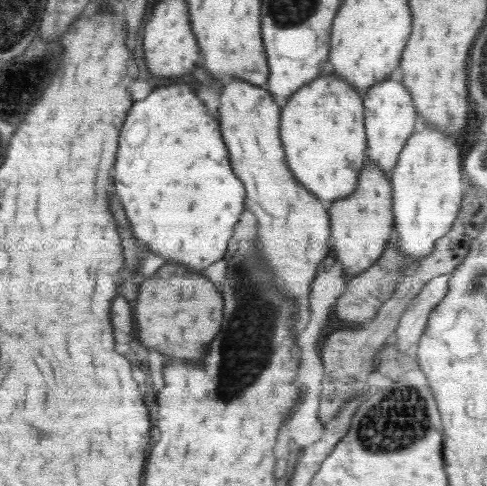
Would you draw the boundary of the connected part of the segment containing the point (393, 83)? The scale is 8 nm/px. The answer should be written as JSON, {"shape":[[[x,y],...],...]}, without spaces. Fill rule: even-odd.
{"shape":[[[390,77],[378,82],[363,95],[367,138],[366,161],[376,164],[388,177],[391,176],[392,169],[396,166],[400,151],[419,126],[418,112],[410,98],[412,96],[406,90],[406,86],[402,84],[402,80],[397,81]]]}

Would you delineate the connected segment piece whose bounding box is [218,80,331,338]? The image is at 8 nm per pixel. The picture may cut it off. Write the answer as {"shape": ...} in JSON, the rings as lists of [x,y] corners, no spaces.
{"shape":[[[232,80],[230,84],[228,84],[228,81],[226,81],[225,86],[221,89],[220,102],[222,106],[218,110],[222,138],[226,148],[228,149],[228,158],[230,160],[232,170],[234,171],[234,175],[243,183],[246,192],[244,204],[246,204],[246,208],[250,209],[250,212],[256,216],[258,224],[258,236],[256,236],[256,240],[258,240],[260,258],[264,260],[264,264],[266,264],[266,266],[270,268],[270,272],[274,274],[274,285],[276,288],[278,288],[278,292],[280,292],[282,296],[286,294],[286,298],[288,298],[288,300],[290,300],[290,302],[293,304],[293,312],[294,316],[296,316],[296,319],[294,319],[294,323],[292,323],[292,334],[294,334],[294,338],[298,338],[299,334],[302,334],[302,330],[306,330],[306,324],[308,324],[308,314],[310,313],[310,288],[314,280],[314,276],[316,276],[318,264],[320,264],[322,260],[329,260],[331,230],[329,213],[327,212],[328,206],[324,205],[320,200],[317,200],[315,198],[316,196],[314,196],[314,194],[310,194],[306,188],[303,188],[291,174],[292,170],[290,170],[289,166],[287,165],[284,148],[280,140],[279,128],[281,121],[281,108],[278,106],[276,101],[274,101],[272,94],[268,92],[265,86],[256,86],[254,84],[250,84],[250,82],[244,82],[244,80]]]}

